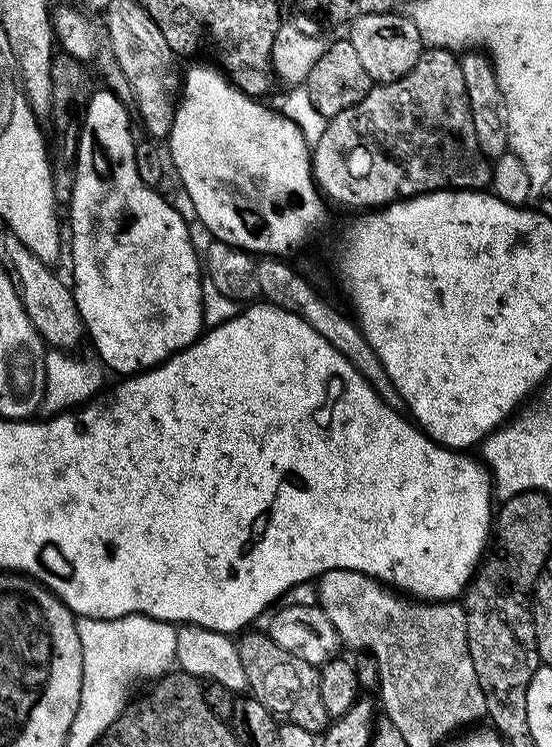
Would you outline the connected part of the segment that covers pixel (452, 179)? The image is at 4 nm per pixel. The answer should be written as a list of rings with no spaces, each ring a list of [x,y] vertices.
[[[429,47],[414,62],[414,70],[394,82],[376,84],[350,110],[331,117],[325,134],[311,149],[312,175],[323,195],[356,210],[375,210],[401,198],[441,190],[484,190],[492,182],[492,164],[476,146],[466,82],[455,51]]]

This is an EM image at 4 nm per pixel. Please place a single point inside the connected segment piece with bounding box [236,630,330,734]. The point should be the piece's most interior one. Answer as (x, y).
(289, 688)

